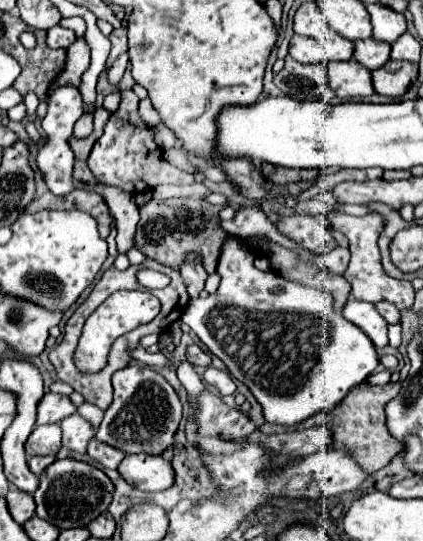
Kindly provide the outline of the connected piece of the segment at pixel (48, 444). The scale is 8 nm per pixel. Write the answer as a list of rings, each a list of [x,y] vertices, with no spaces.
[[[57,424],[37,426],[25,444],[28,457],[36,455],[55,456],[61,448],[61,428]]]

